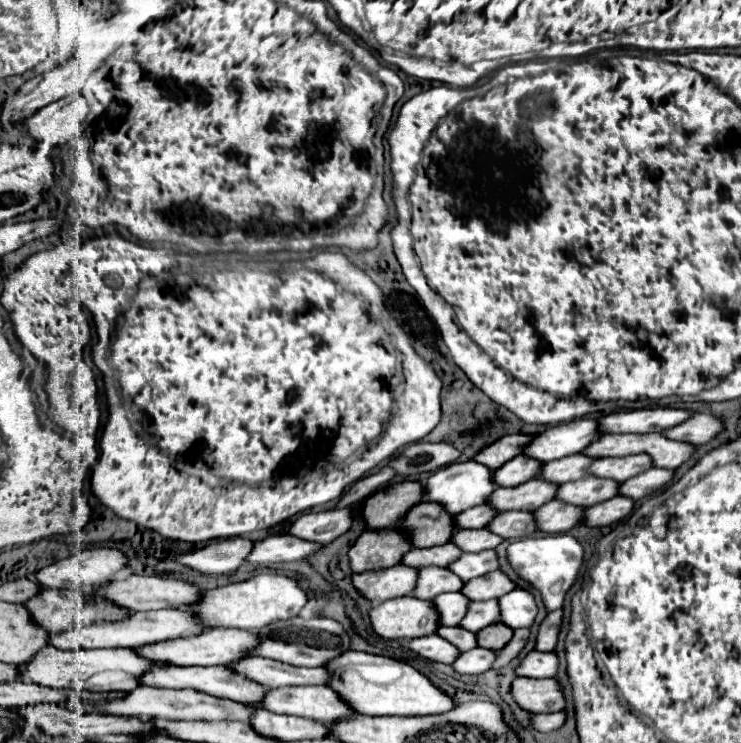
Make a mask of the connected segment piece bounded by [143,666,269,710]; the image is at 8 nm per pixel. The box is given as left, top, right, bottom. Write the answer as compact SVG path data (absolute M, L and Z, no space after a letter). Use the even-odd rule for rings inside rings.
M163 666L163 668L153 668L145 678L143 684L151 684L157 688L191 688L197 692L205 692L217 698L229 698L229 700L237 700L241 704L253 706L257 710L263 710L263 700L267 694L267 686L261 686L253 680L249 680L247 676L241 676L239 672L233 672L227 666L205 666L205 668L179 668L179 666Z

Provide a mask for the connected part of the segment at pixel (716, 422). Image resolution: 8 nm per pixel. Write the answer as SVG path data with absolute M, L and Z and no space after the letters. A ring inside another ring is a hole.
M695 414L687 422L665 430L665 436L681 442L691 442L691 444L707 444L711 442L719 432L723 432L725 424L721 418L713 414Z

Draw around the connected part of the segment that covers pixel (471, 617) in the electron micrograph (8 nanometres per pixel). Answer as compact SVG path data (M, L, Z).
M487 600L487 602L471 602L469 612L463 618L461 626L469 628L471 632L479 632L481 628L487 628L489 624L499 622L499 604L497 600Z

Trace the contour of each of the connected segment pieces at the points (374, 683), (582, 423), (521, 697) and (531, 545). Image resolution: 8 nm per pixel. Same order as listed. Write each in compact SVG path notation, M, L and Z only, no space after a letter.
M345 652L339 658L327 664L331 672L331 684L341 698L345 698L359 714L367 716L425 716L425 714L443 714L453 710L455 700L437 688L427 676L415 670L411 664L403 660L393 660L387 656L375 656L367 652Z
M579 418L545 430L531 444L525 446L523 454L541 462L551 462L563 456L583 452L597 438L601 438L599 422L591 418Z
M515 678L511 690L517 704L529 712L559 712L565 708L565 694L555 678Z
M551 534L551 536L517 540L507 548L507 554L513 570L541 592L547 610L557 610L557 608L563 608L563 600L567 592L577 582L579 570L583 566L585 550L579 544L579 540L569 534Z

